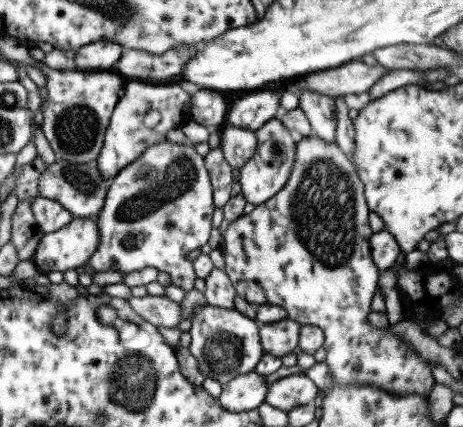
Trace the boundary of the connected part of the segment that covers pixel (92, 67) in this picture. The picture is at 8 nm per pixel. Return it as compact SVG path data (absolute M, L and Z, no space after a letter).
M99 40L77 49L71 67L80 71L108 71L124 50L117 42Z

